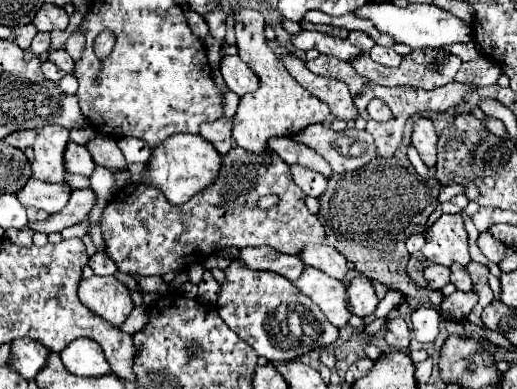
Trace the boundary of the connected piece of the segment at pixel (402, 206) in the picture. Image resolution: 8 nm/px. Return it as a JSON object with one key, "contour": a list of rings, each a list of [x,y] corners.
{"contour":[[[378,157],[374,163],[368,163],[350,175],[334,173],[328,179],[326,195],[320,199],[318,217],[328,229],[328,243],[354,263],[358,273],[380,281],[390,289],[398,289],[420,303],[430,301],[438,309],[444,301],[442,291],[418,287],[410,279],[406,271],[410,253],[404,245],[408,235],[426,231],[426,221],[438,205],[438,189],[440,183],[422,179],[410,161]]]}

